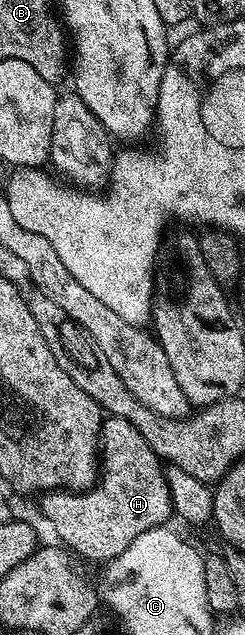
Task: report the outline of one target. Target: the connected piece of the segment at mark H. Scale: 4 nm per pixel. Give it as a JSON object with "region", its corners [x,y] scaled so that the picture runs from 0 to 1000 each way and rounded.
{"region":[[[453,657],[416,672],[416,745],[400,757],[306,775],[265,769],[216,772],[167,783],[180,786],[163,791],[163,803],[180,808],[184,819],[229,833],[233,844],[249,847],[233,849],[298,872],[331,880],[363,879],[376,885],[453,887],[490,871],[531,865],[547,850],[580,839],[633,828],[673,827],[690,820],[686,814],[706,814],[698,772],[678,754],[653,759],[653,754],[673,751],[673,735],[637,740],[653,728],[620,728],[620,720],[637,715],[629,710],[604,715],[612,709],[612,702],[543,668],[514,660]]]}

